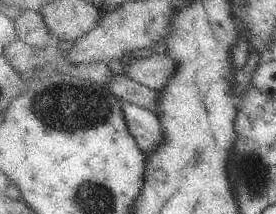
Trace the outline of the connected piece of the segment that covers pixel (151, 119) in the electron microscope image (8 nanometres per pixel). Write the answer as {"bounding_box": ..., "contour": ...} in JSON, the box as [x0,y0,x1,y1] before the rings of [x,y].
{"bounding_box":[124,101,165,152],"contour":[[[125,101],[124,111],[133,136],[139,140],[139,144],[141,144],[141,148],[145,148],[145,152],[151,152],[159,144],[163,144],[165,130],[163,130],[159,116],[153,110],[131,101]]]}

